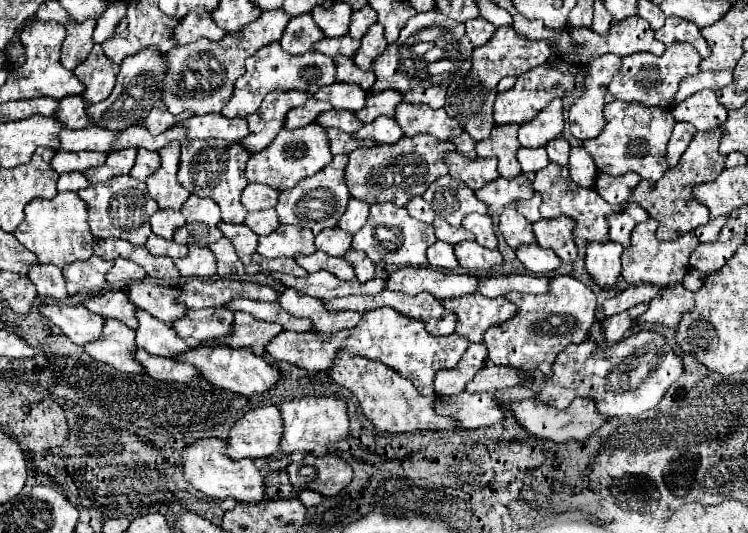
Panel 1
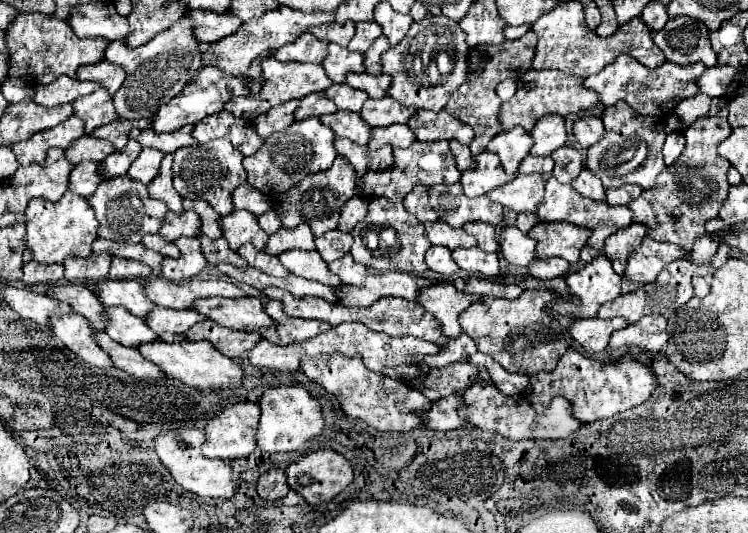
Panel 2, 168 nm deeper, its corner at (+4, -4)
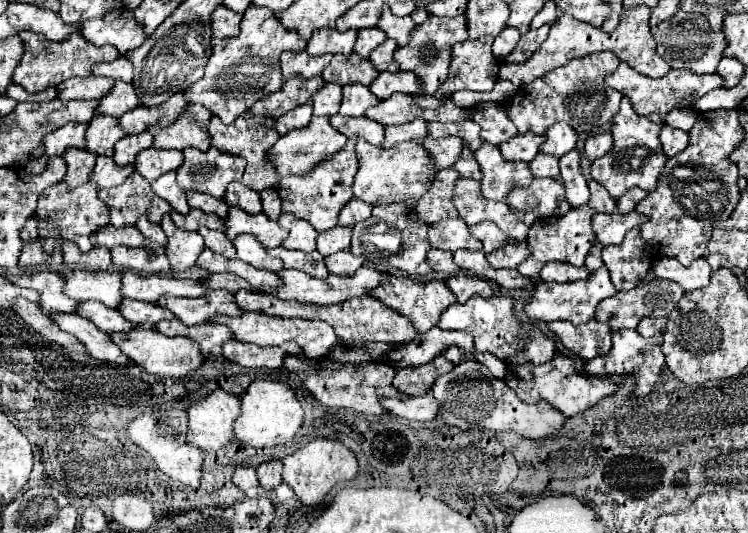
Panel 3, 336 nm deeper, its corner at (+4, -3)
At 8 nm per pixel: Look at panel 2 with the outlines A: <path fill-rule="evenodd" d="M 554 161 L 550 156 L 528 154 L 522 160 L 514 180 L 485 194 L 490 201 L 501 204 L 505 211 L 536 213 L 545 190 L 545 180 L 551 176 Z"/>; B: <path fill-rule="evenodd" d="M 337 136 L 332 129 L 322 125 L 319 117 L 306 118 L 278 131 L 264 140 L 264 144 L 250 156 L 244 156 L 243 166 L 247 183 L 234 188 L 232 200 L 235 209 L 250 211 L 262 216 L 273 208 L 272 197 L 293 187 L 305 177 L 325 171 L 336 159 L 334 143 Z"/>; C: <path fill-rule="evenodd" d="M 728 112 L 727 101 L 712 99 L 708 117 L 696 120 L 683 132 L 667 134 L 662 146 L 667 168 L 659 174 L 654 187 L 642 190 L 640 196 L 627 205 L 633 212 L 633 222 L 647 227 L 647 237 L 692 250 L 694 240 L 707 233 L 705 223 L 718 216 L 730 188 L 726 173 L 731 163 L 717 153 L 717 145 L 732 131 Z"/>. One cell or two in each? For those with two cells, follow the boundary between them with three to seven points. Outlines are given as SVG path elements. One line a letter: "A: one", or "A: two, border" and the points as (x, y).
A: two, border (517, 174), (538, 173), (545, 179)
B: two, border (247, 183), (249, 182), (271, 197)
C: two, border (683, 132), (684, 147), (677, 159), (667, 167)

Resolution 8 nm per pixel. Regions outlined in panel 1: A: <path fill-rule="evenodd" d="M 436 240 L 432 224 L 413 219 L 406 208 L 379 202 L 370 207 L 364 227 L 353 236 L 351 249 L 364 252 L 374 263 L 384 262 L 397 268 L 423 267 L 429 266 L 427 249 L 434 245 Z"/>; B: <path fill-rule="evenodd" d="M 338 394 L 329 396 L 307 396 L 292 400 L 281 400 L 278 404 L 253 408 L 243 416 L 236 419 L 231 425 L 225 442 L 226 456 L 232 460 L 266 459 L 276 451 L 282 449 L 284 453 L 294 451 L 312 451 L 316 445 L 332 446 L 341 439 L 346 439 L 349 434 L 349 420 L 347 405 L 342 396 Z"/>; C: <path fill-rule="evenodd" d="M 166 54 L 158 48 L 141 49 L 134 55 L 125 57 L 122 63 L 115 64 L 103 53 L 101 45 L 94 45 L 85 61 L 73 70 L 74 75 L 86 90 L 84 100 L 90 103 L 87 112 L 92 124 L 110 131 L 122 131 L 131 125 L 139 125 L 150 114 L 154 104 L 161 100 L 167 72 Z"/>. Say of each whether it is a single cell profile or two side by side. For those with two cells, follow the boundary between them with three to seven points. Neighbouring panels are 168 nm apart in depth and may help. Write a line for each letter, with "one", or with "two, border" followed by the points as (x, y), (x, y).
A: one
B: two, border (277, 404), (282, 423), (279, 440), (280, 448)
C: two, border (119, 63), (115, 84), (109, 95), (103, 100), (90, 104)

